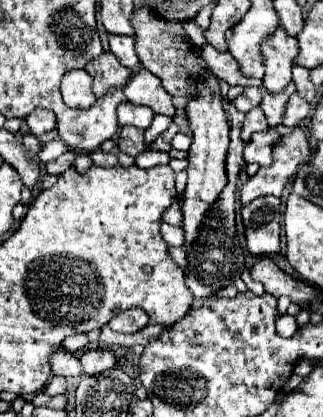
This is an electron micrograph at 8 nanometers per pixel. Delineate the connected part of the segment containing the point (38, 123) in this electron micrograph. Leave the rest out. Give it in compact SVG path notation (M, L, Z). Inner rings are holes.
M34 109L34 111L26 117L26 123L28 123L32 135L44 135L44 133L48 133L48 131L54 129L56 117L54 117L52 111L48 111L48 109Z

